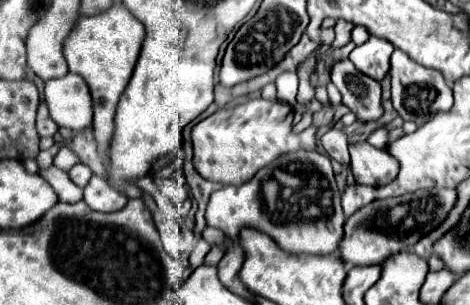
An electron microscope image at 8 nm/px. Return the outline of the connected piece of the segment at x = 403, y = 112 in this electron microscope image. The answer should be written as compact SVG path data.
M396 49L390 59L390 77L392 77L392 105L404 121L414 121L416 125L426 123L436 111L446 111L452 107L452 87L436 69L422 67L414 63L404 51Z

